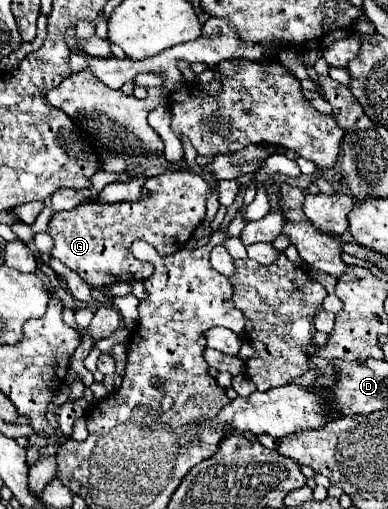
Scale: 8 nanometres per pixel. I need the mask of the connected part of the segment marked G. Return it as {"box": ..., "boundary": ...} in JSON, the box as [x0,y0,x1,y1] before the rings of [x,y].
{"box":[47,169,213,287],"boundary":[[[189,169],[169,171],[147,179],[143,197],[135,203],[111,203],[101,205],[95,201],[83,201],[71,211],[59,211],[51,217],[47,233],[55,245],[51,255],[63,261],[79,277],[89,277],[89,283],[103,287],[107,283],[145,281],[153,273],[153,265],[139,261],[131,253],[135,239],[153,241],[159,255],[171,255],[187,245],[193,231],[205,219],[205,203],[211,197],[213,187],[201,173]]]}

